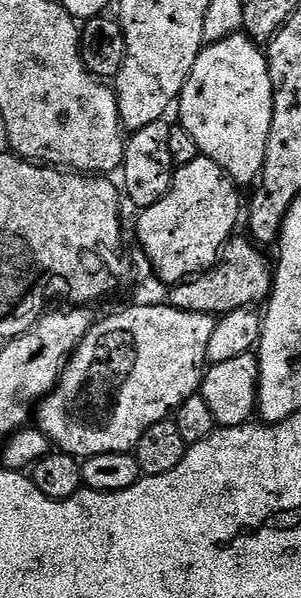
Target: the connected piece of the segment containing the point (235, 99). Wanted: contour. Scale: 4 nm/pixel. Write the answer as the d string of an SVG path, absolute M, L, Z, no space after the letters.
M231 35L217 43L207 44L186 81L178 100L179 126L194 137L201 155L222 165L224 172L236 182L237 188L251 188L259 180L266 161L266 141L272 120L272 82L268 72L268 56L247 35Z

